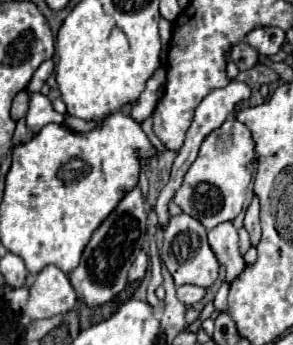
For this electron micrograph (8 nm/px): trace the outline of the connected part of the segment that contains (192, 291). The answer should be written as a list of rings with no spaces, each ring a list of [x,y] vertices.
[[[182,285],[178,287],[178,299],[184,303],[184,305],[194,305],[198,301],[202,301],[206,295],[206,289],[204,287],[196,287],[196,285]]]

